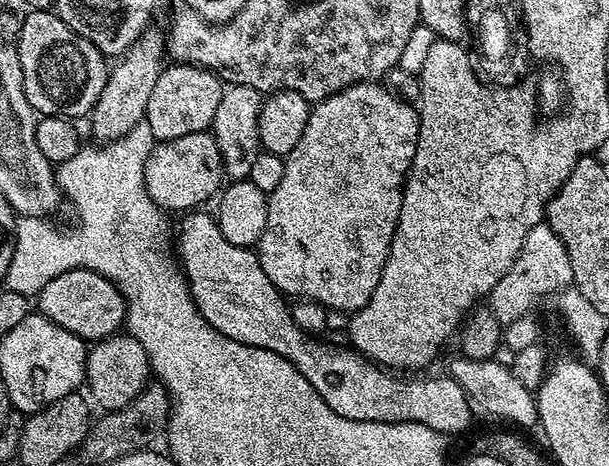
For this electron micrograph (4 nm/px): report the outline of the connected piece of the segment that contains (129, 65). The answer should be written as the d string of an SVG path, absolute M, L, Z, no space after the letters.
M149 27L140 34L139 39L119 58L120 65L113 64L108 70L106 87L102 87L102 95L98 95L96 106L92 108L92 133L97 142L117 141L130 127L134 127L144 118L146 103L150 103L150 91L154 91L154 83L158 83L158 75L162 68L160 56L166 53L166 37L156 27Z

